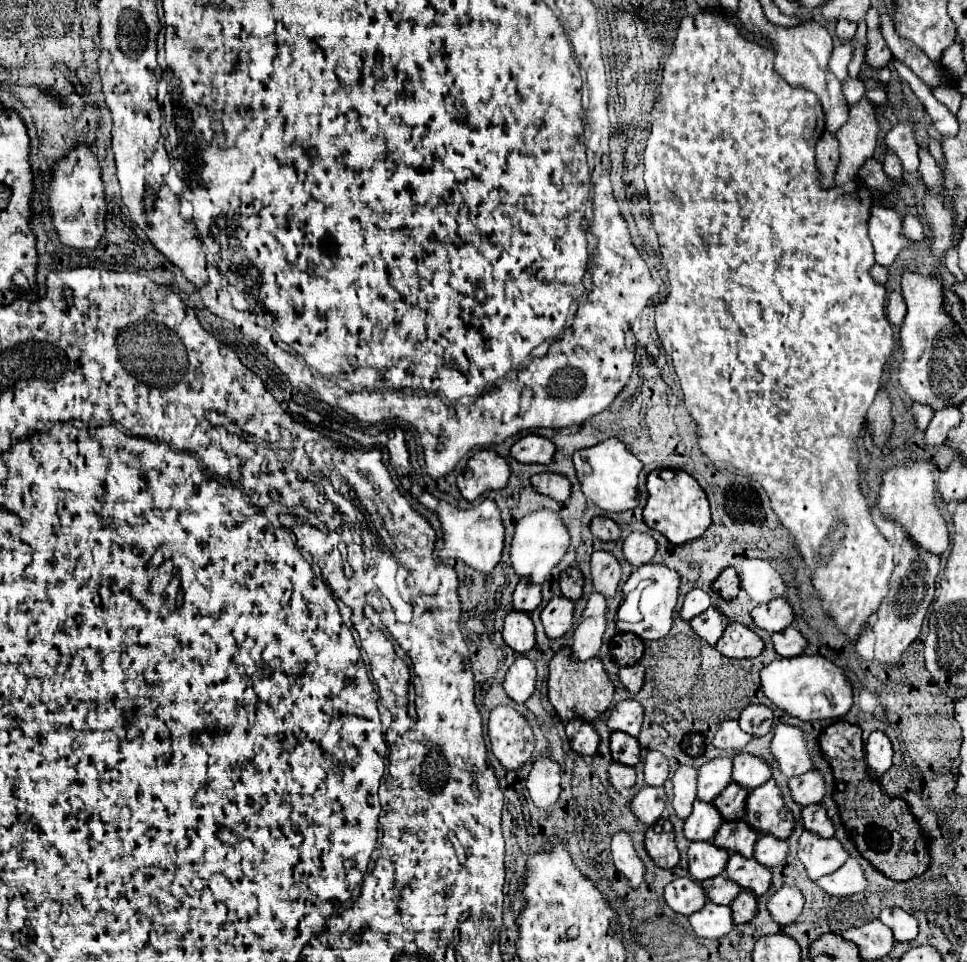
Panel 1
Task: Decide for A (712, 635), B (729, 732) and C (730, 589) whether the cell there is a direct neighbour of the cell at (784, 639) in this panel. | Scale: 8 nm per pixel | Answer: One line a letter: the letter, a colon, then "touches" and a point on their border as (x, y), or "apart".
A: apart
B: apart
C: apart

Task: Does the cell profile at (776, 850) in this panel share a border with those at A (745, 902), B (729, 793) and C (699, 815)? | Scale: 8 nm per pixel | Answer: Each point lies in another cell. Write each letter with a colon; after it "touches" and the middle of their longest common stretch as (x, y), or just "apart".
A: apart
B: apart
C: apart

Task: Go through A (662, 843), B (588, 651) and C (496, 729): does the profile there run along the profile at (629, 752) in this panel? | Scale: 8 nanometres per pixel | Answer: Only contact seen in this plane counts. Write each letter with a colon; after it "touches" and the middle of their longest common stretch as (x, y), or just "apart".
A: apart
B: apart
C: apart

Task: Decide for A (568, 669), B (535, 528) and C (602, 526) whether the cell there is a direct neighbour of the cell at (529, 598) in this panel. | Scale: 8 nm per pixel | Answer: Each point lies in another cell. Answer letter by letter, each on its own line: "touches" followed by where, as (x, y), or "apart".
A: apart
B: touches (529, 580)
C: apart

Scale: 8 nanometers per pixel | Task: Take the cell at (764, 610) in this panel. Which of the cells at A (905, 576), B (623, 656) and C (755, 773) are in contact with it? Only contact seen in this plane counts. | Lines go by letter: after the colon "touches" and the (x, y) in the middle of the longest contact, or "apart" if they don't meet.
A: apart
B: apart
C: apart

